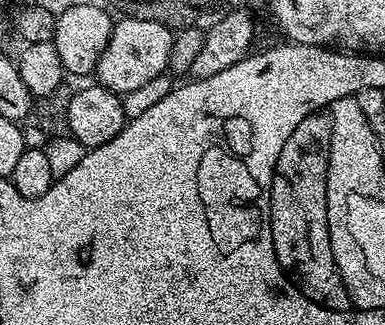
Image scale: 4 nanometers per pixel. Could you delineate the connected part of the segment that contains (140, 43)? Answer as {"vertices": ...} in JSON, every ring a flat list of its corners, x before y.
{"vertices":[[119,16,114,21,114,30,98,60,97,84,119,95,134,93,150,85,163,72,167,72,174,33,164,23,152,23,152,19,132,19]]}

